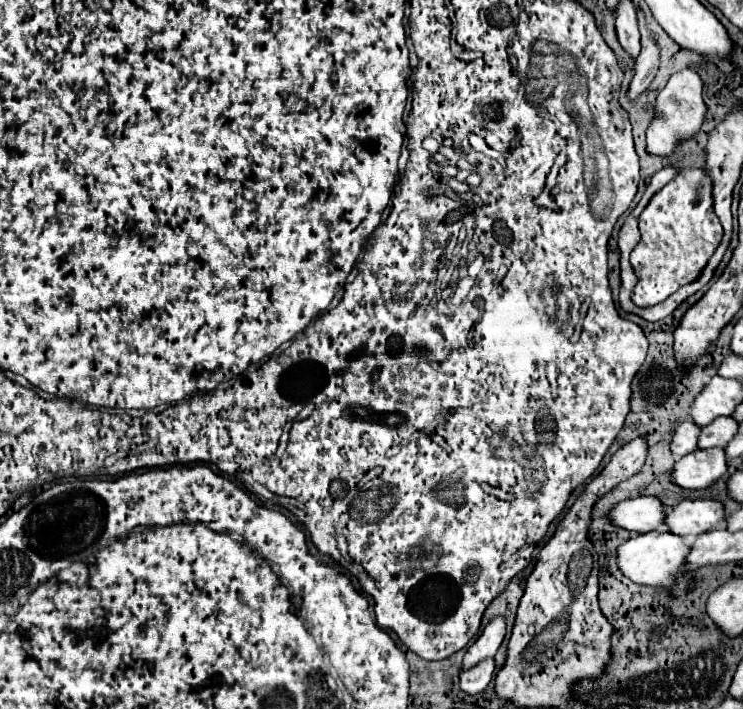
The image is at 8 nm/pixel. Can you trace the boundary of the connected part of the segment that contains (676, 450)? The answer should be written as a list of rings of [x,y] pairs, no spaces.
[[[685,421],[681,423],[681,427],[677,427],[677,431],[673,431],[673,455],[677,459],[685,457],[689,451],[697,449],[697,439],[701,435],[701,427],[693,421]]]

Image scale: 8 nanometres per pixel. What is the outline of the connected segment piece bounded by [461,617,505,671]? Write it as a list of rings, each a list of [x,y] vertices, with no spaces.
[[[503,617],[491,619],[489,625],[483,629],[483,633],[477,637],[477,641],[467,649],[461,669],[467,671],[467,669],[475,667],[479,661],[493,657],[501,645],[503,637],[505,637],[505,619]]]

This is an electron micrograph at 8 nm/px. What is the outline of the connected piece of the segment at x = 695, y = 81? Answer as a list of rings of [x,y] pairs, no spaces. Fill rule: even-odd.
[[[693,69],[675,73],[655,99],[655,115],[647,127],[647,151],[657,157],[671,157],[681,141],[697,137],[707,117],[707,105],[701,97],[701,79]]]

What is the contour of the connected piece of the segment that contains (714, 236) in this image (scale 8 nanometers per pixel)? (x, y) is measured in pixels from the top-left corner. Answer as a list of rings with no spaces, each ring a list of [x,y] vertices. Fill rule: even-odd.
[[[683,167],[677,179],[653,195],[639,217],[639,229],[641,243],[631,253],[631,265],[639,281],[631,299],[639,307],[651,307],[667,299],[681,285],[697,279],[701,267],[705,267],[721,241],[723,227],[711,207],[709,177],[699,167]]]

